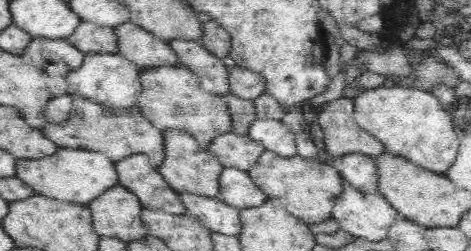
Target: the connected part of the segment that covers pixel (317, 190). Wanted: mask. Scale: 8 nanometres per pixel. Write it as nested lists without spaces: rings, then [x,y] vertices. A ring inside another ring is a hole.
[[[265,149],[256,164],[251,169],[248,169],[247,172],[269,199],[286,196],[290,190],[300,192],[300,190],[308,188],[308,192],[318,200],[318,206],[314,204],[314,210],[306,210],[308,220],[304,220],[304,222],[310,224],[322,222],[330,217],[335,200],[342,194],[343,176],[340,171],[334,165],[324,164],[317,158],[306,159],[298,155],[283,157]]]

